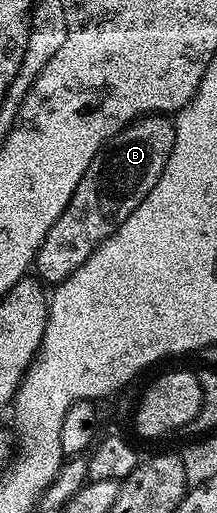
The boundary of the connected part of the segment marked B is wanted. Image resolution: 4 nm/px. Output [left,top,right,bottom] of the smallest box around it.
[34,112,175,283]

